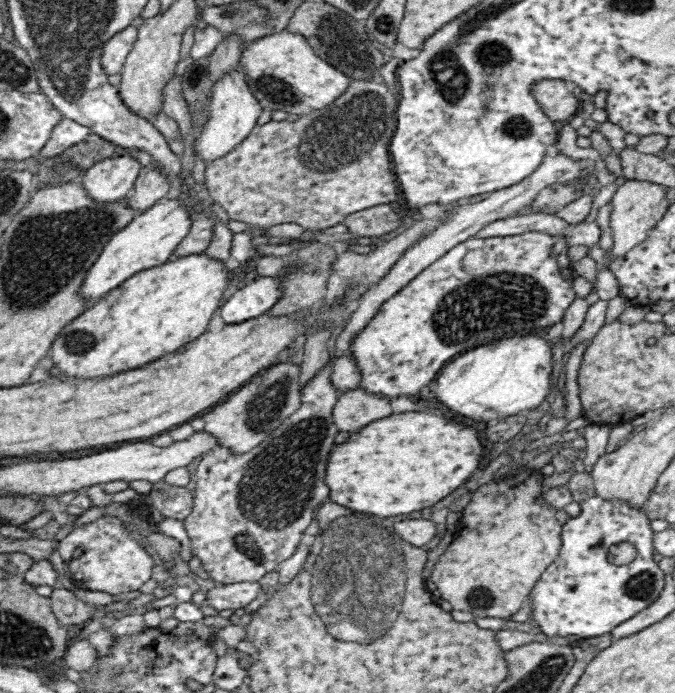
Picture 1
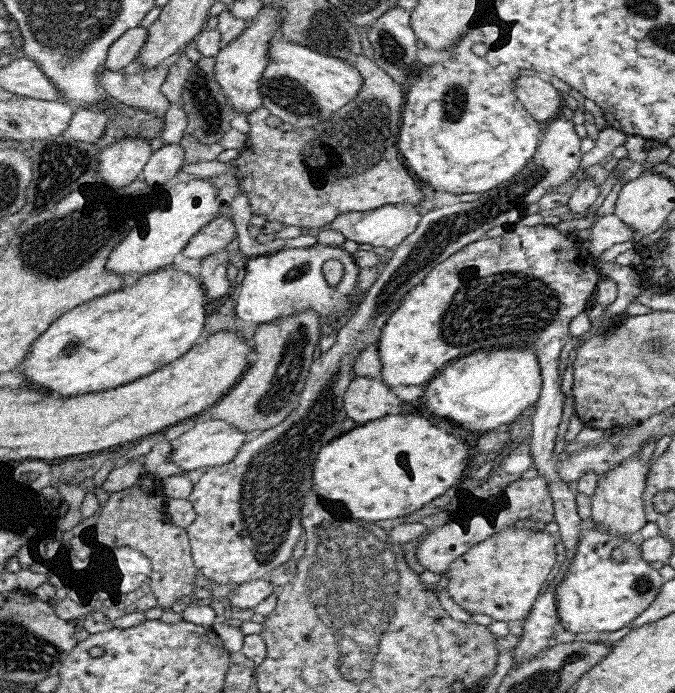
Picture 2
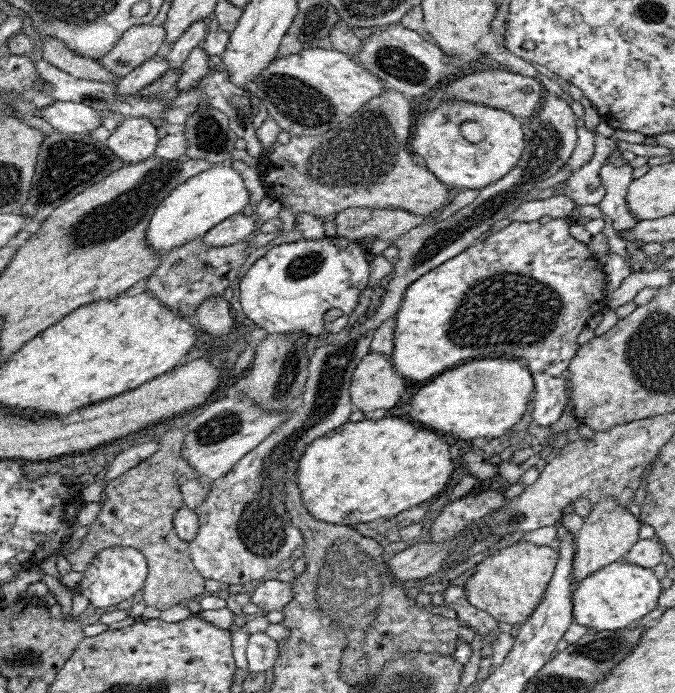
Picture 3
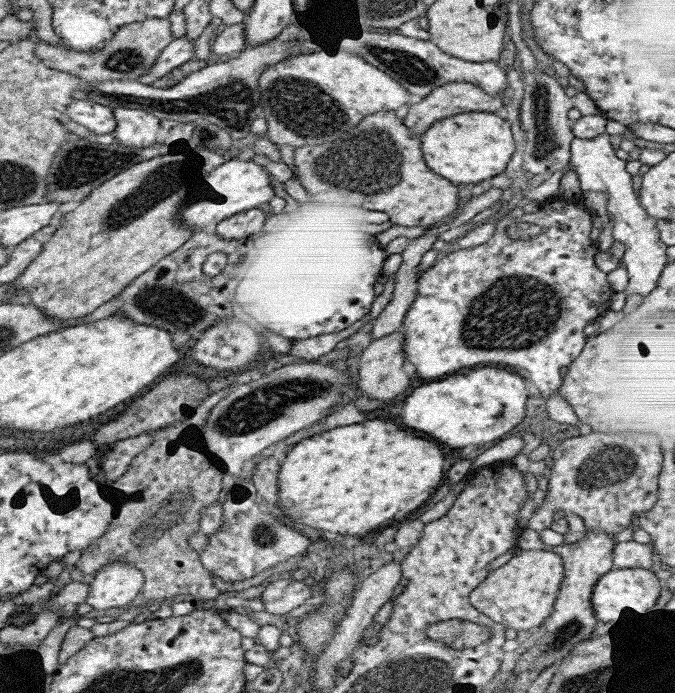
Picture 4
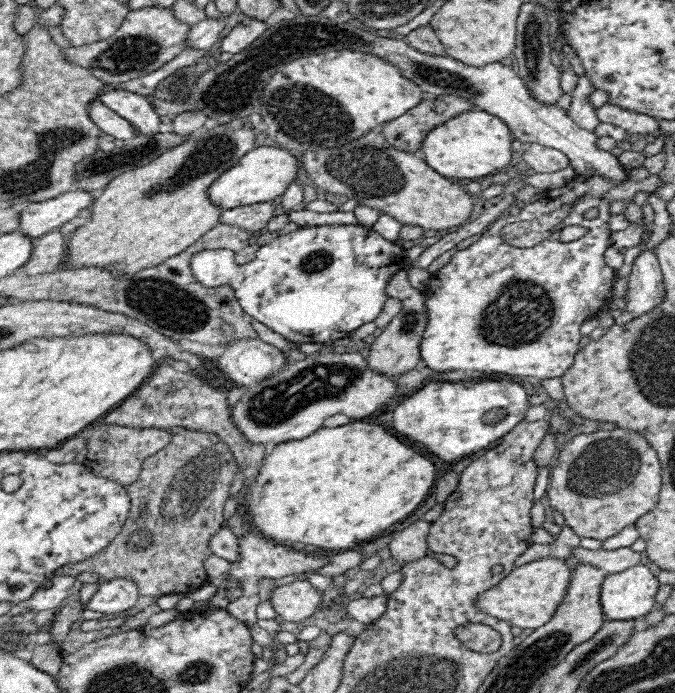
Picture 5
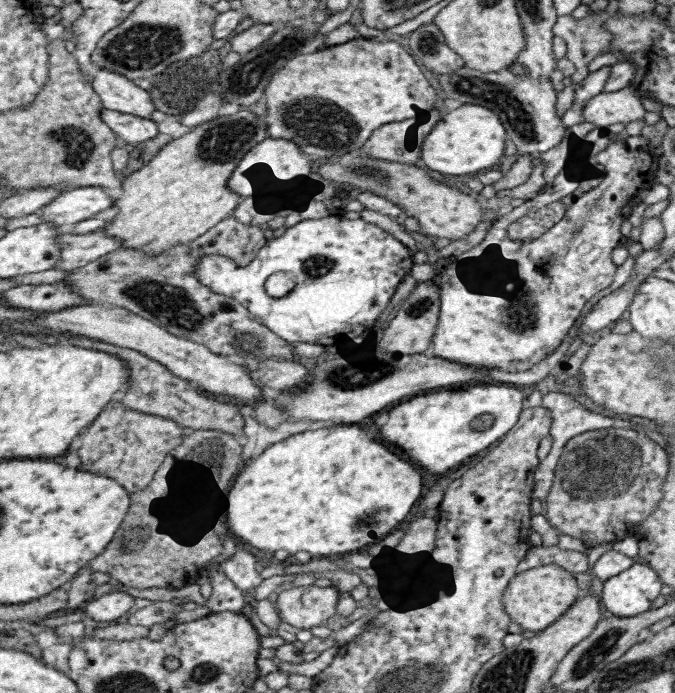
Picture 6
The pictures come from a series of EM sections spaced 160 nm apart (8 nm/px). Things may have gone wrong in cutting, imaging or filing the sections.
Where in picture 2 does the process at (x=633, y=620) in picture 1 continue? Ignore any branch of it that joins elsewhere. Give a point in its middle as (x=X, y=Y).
(x=674, y=594)

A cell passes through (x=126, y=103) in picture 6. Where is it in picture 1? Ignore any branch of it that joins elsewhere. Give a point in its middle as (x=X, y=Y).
(x=110, y=180)

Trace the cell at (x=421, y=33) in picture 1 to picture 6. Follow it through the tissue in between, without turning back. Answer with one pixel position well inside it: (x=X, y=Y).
(x=483, y=27)

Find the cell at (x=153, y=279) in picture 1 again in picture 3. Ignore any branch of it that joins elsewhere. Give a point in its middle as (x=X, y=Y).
(x=113, y=346)

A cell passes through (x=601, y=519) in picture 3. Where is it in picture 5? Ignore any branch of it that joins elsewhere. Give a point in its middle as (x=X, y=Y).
(x=507, y=686)

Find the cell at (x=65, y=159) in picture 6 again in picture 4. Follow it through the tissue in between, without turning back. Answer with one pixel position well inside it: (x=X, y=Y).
(x=3, y=129)

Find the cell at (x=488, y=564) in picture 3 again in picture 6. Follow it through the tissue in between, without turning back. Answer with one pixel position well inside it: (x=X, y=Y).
(x=536, y=598)

